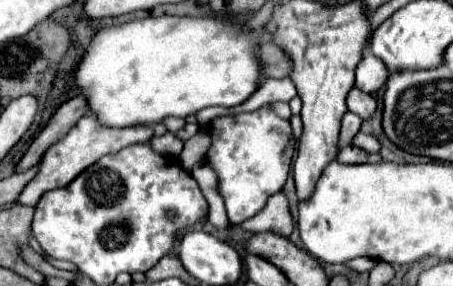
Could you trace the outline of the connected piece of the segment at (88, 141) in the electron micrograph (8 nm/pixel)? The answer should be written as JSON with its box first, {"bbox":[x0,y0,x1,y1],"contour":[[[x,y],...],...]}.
{"bbox":[17,114,153,206],"contour":[[[93,114],[83,116],[65,138],[61,138],[57,144],[53,144],[41,158],[39,162],[39,172],[35,174],[35,178],[23,188],[21,196],[17,198],[17,204],[25,204],[25,206],[35,206],[39,202],[39,198],[53,188],[63,188],[67,184],[71,184],[71,180],[75,176],[79,176],[79,172],[83,172],[87,166],[95,164],[99,158],[107,156],[107,154],[115,154],[121,148],[129,146],[129,144],[137,144],[137,142],[149,142],[153,136],[153,130],[149,126],[131,126],[131,128],[107,128],[107,126],[99,126]]]}

